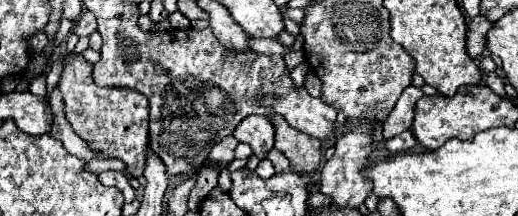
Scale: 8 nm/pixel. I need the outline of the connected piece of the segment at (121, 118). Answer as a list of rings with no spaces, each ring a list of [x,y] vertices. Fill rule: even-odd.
[[[72,55],[60,77],[60,93],[66,105],[66,117],[92,151],[98,151],[102,159],[124,161],[132,177],[140,177],[146,165],[148,151],[148,101],[138,91],[106,89],[92,81],[92,63],[82,55]]]

